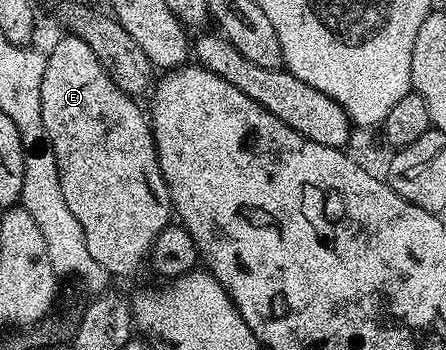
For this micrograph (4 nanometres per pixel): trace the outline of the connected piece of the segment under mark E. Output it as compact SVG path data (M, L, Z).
M71 32L65 35L65 38L60 38L53 44L52 50L47 51L46 73L42 76L42 124L48 137L48 144L54 152L54 160L58 160L62 196L66 200L66 208L70 208L70 212L74 212L74 217L78 219L78 224L82 224L82 233L86 236L86 248L90 251L90 256L94 256L94 260L98 260L98 264L106 268L109 276L132 274L143 262L146 262L151 255L152 245L156 243L156 237L170 225L174 218L168 185L162 176L162 168L158 164L158 152L154 144L150 118L145 111L144 114L140 111L140 106L136 103L139 101L133 95L122 92L122 88L118 88L118 84L110 80L106 68L102 68L98 56L94 56L94 51L90 48L90 44L86 44L86 40L76 37Z

